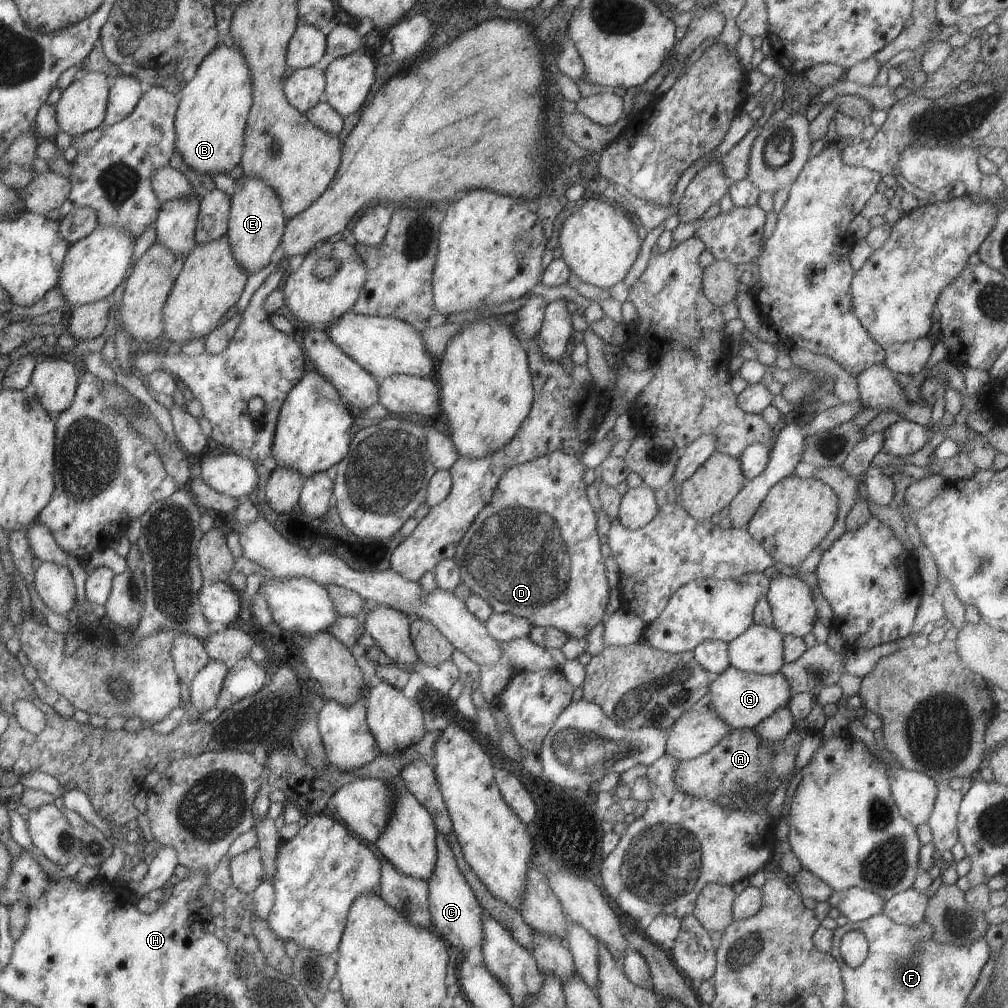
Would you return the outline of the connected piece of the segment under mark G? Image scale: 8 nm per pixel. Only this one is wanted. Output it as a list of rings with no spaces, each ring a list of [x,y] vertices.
[[[729,666],[708,689],[710,707],[730,729],[753,729],[761,720],[768,718],[775,710],[788,707],[793,695],[787,680],[779,673],[761,675],[747,673]]]

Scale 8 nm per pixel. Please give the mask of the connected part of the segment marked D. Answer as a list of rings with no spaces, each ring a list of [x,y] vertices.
[[[554,451],[547,455],[535,458],[524,464],[510,467],[497,484],[492,498],[488,504],[475,516],[473,523],[464,533],[457,546],[453,559],[460,569],[461,581],[471,590],[472,594],[483,598],[495,613],[508,613],[525,618],[532,627],[554,627],[565,632],[570,639],[587,637],[593,628],[602,622],[602,615],[610,589],[607,585],[604,570],[605,549],[599,544],[599,535],[596,532],[596,514],[589,504],[586,494],[586,484],[583,481],[585,469],[579,461],[579,457],[565,455]]]

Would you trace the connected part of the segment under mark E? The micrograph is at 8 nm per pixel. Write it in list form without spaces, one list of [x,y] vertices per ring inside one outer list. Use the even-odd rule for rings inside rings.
[[[239,172],[234,174],[234,179],[235,190],[230,196],[228,230],[225,236],[235,263],[238,263],[249,276],[269,264],[273,251],[280,246],[286,219],[279,198],[266,181]]]

